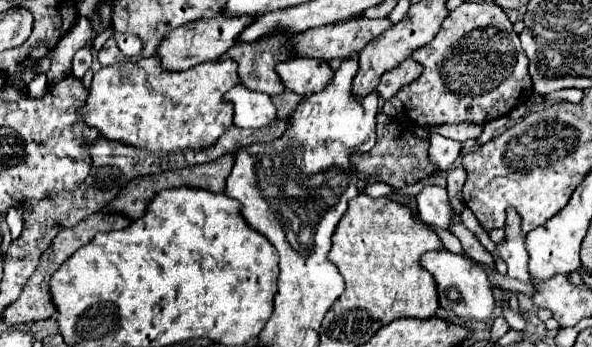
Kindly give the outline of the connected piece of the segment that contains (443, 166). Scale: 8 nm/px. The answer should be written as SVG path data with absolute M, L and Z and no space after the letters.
M431 134L431 150L429 150L429 160L439 166L439 170L447 170L459 156L461 152L461 142L443 138L439 134Z

